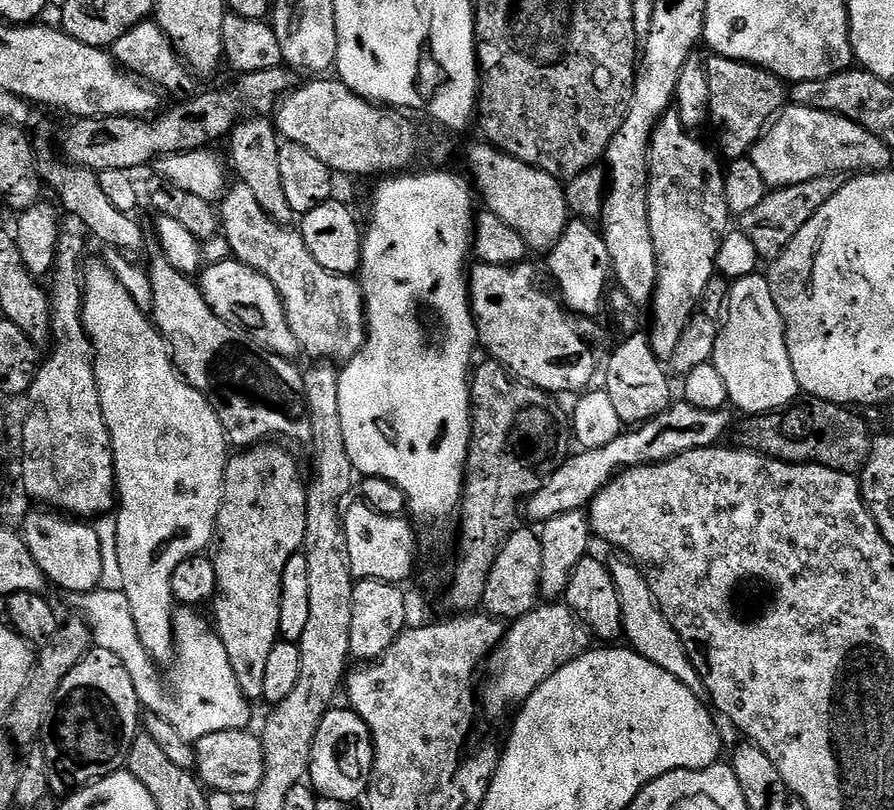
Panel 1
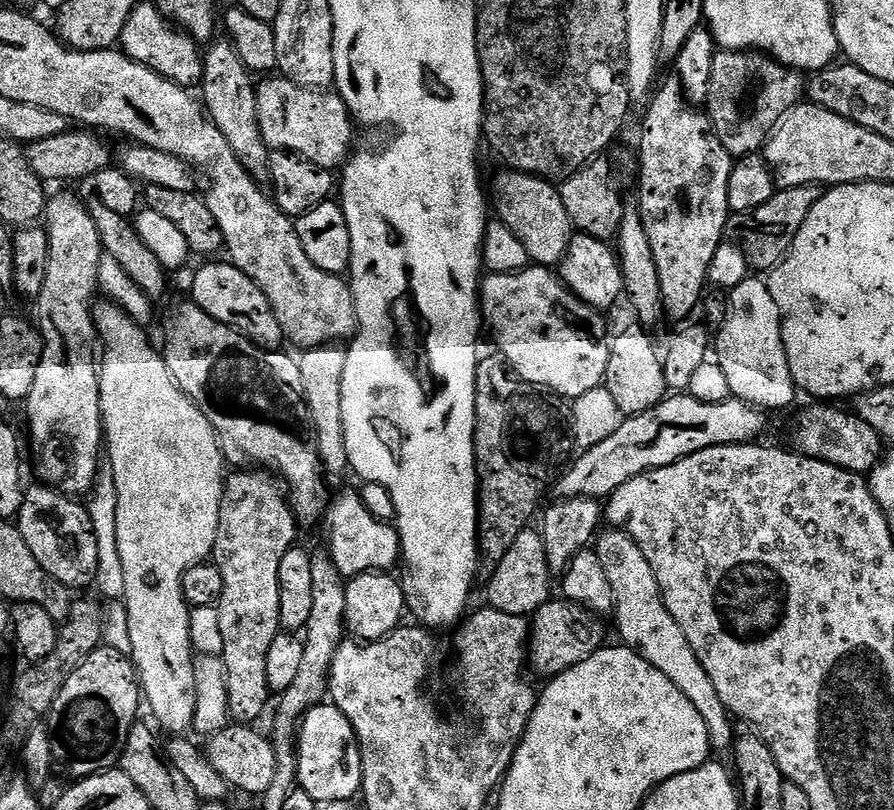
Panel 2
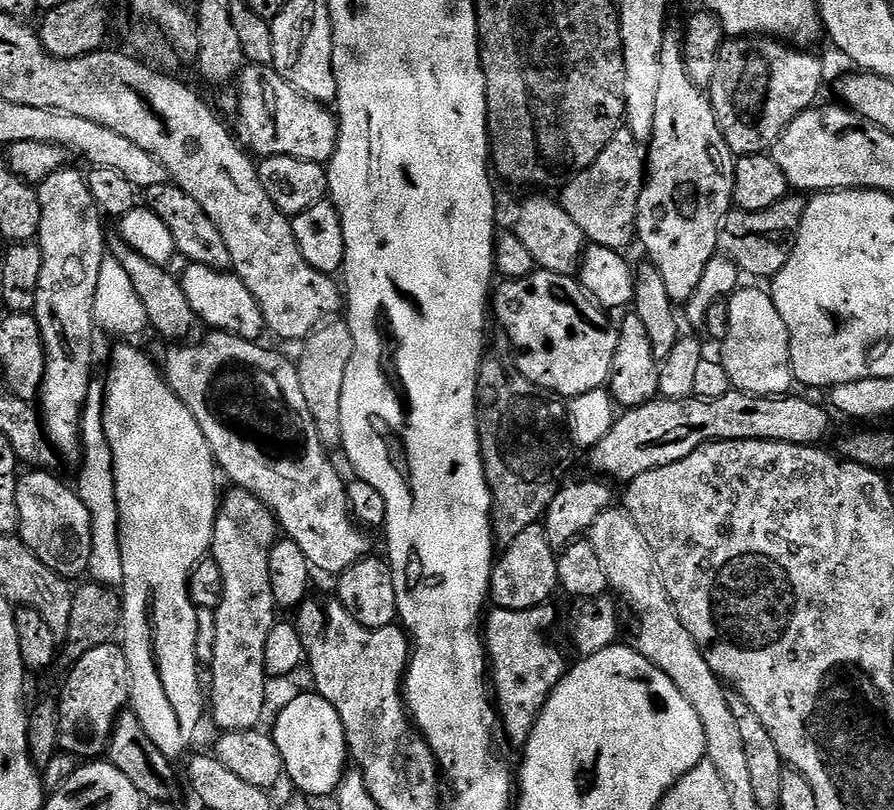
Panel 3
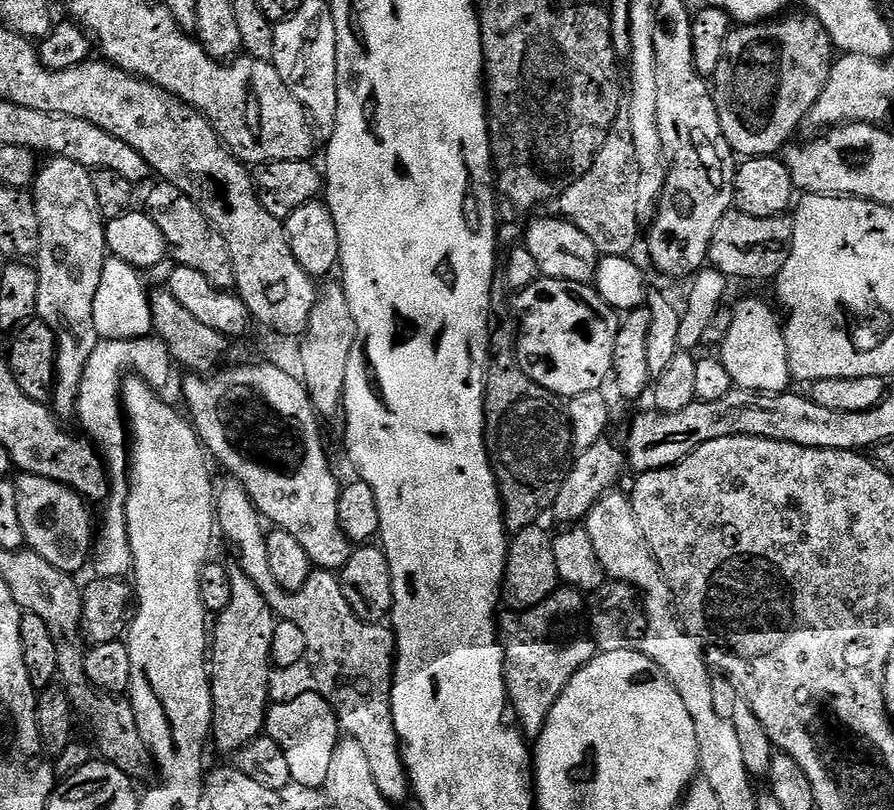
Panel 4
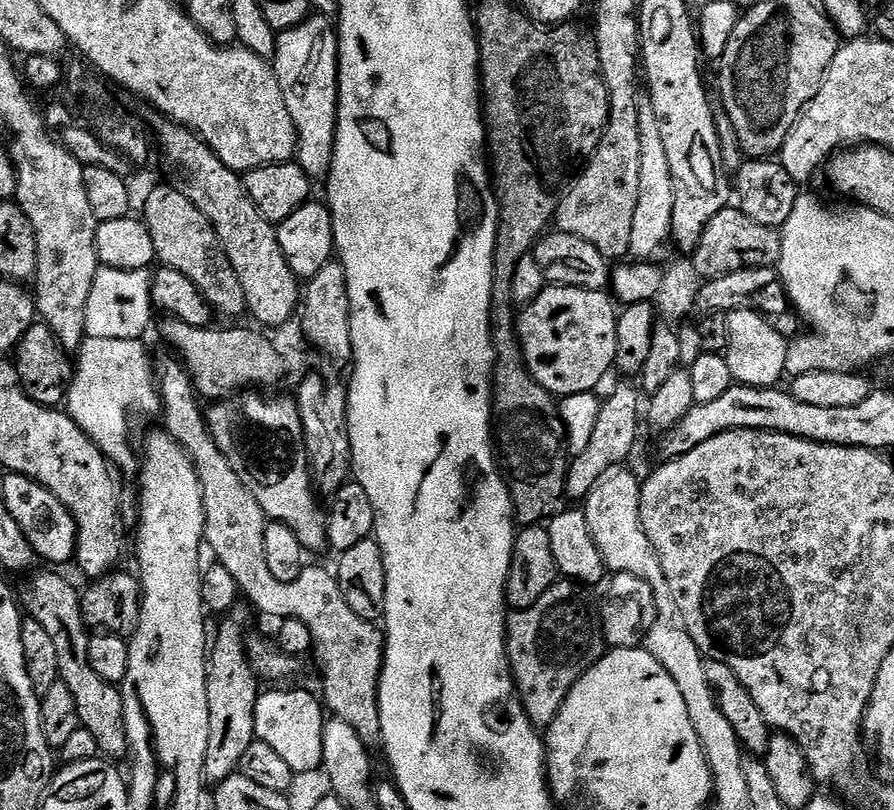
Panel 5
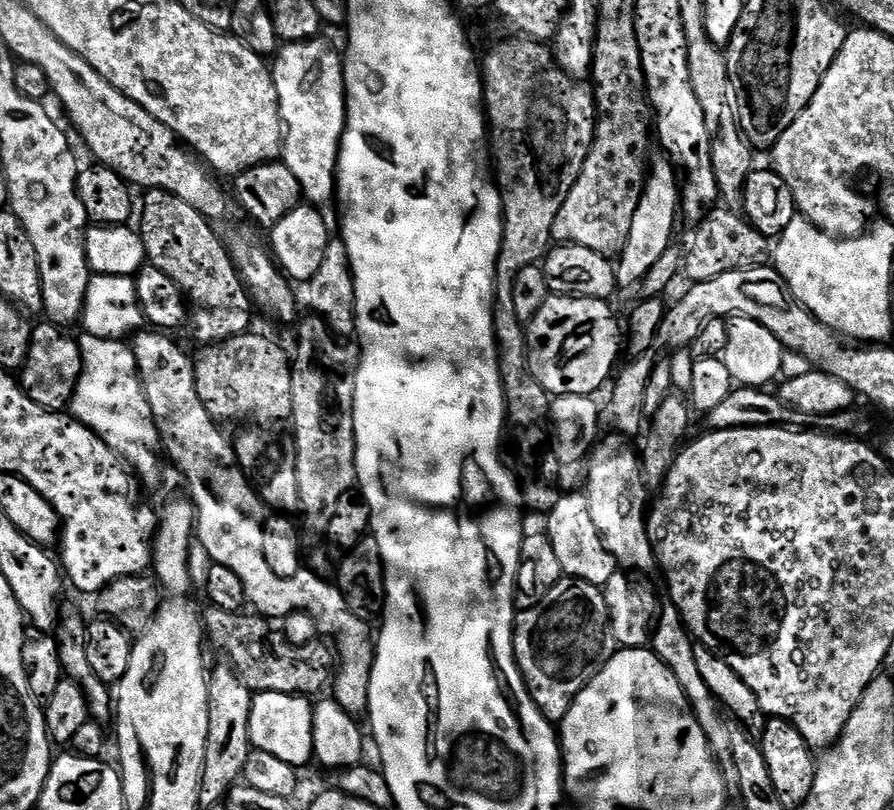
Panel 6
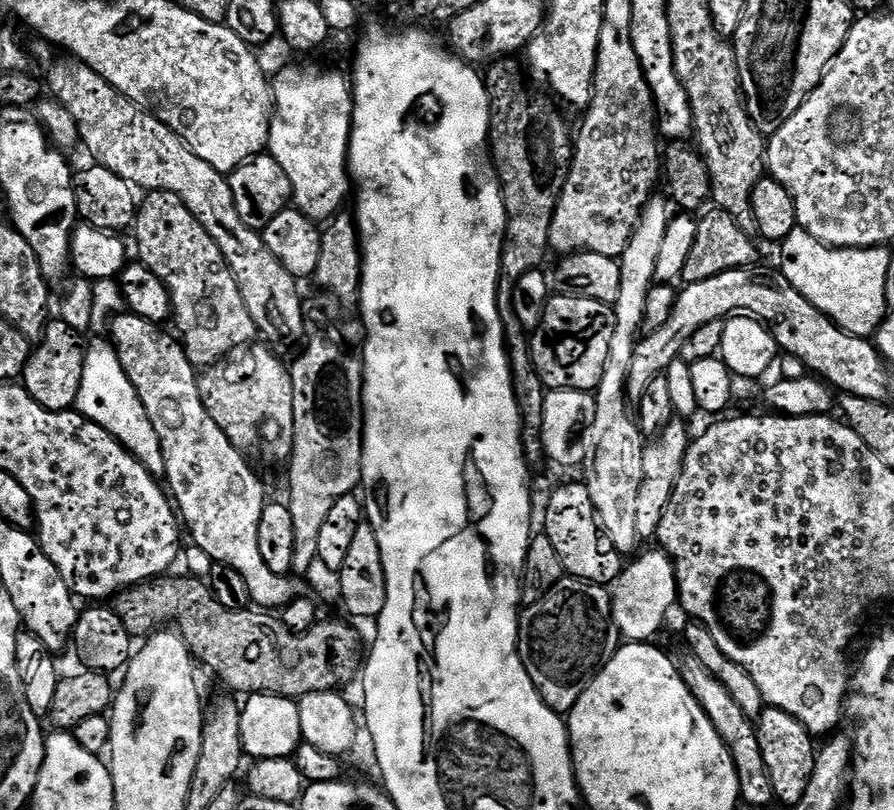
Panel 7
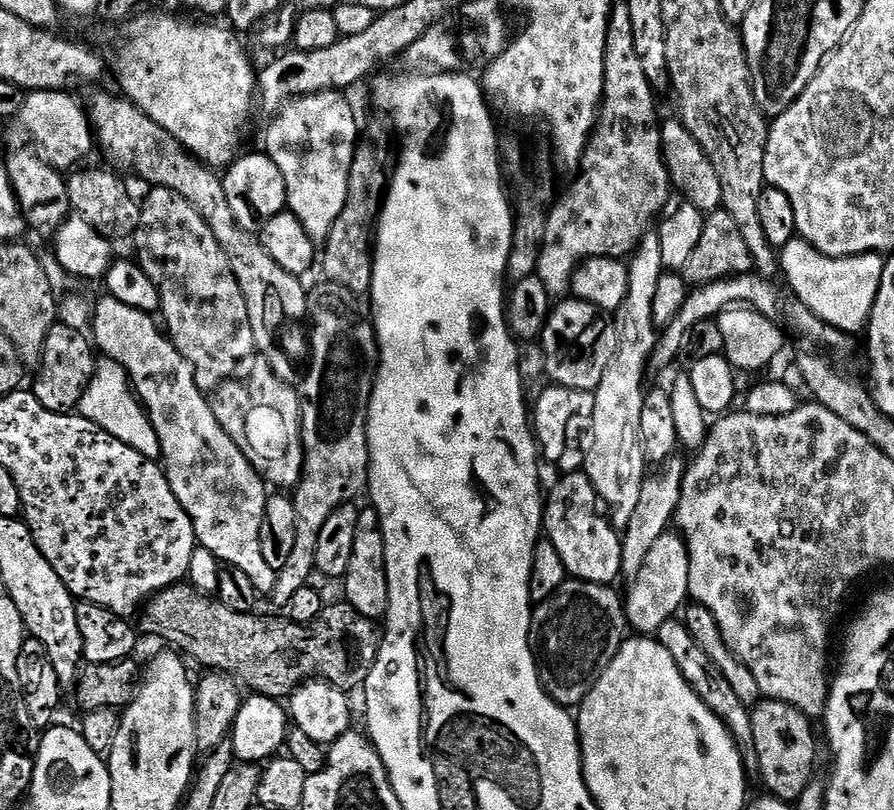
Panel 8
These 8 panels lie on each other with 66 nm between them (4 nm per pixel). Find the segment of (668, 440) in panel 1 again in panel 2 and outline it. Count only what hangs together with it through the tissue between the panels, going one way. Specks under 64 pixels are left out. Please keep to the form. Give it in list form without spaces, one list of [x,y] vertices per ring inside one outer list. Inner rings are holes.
[[[669,394],[658,406],[637,416],[627,417],[610,438],[598,446],[583,449],[564,469],[554,485],[559,499],[579,496],[607,498],[618,486],[638,478],[638,474],[670,466],[682,458],[719,444],[746,444],[761,439],[769,413],[745,400],[730,398],[726,402],[698,402],[687,394]]]

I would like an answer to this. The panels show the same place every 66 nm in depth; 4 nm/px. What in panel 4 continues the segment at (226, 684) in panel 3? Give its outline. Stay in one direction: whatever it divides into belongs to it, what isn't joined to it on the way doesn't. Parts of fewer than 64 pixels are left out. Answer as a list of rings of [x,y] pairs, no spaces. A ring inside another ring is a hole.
[[[239,570],[230,571],[230,606],[222,610],[214,620],[210,632],[210,683],[212,685],[212,730],[211,743],[216,743],[220,752],[235,754],[242,746],[246,746],[265,731],[264,717],[269,707],[268,700],[268,668],[272,655],[272,639],[276,629],[277,617],[271,606],[262,598],[262,594],[250,582],[250,578]]]

